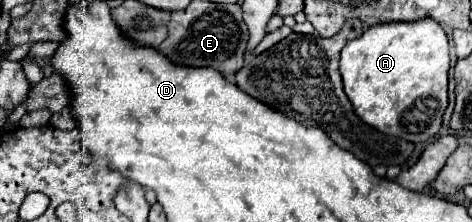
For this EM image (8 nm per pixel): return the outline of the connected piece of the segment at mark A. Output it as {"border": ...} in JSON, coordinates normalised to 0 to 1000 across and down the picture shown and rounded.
{"border":[[[892,90],[875,108],[807,108],[786,117],[765,171],[744,180],[722,225],[722,342],[731,423],[744,450],[752,514],[820,613],[841,613],[862,640],[909,640],[934,586],[934,541],[951,468],[951,180],[922,90]]]}

